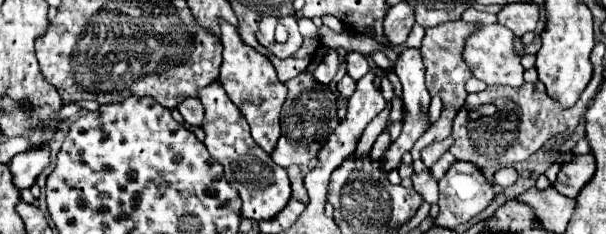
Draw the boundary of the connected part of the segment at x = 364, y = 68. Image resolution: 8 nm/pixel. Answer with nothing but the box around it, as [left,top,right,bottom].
[348,52,370,82]

